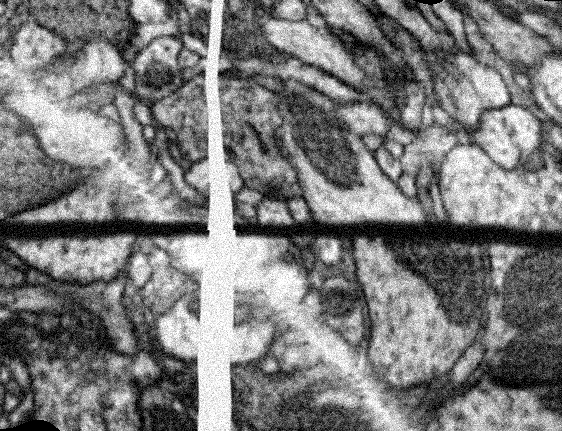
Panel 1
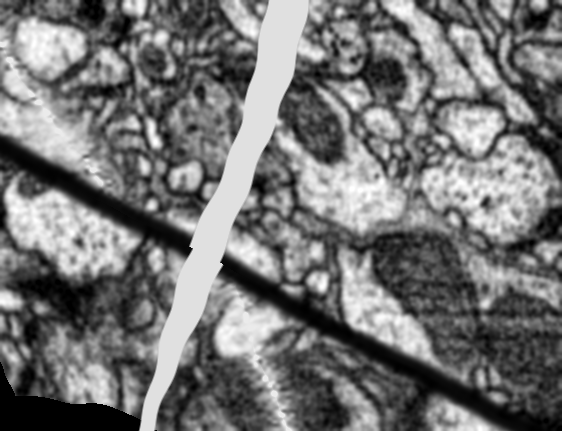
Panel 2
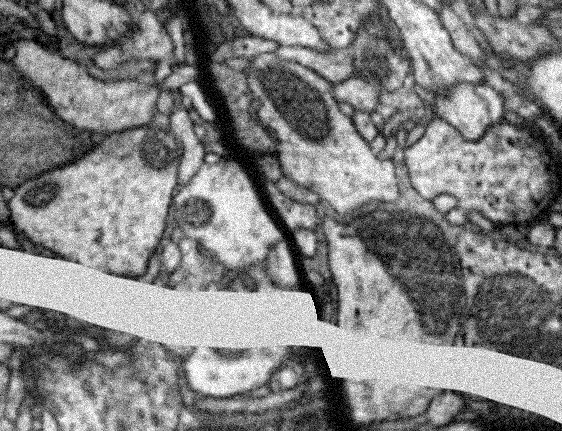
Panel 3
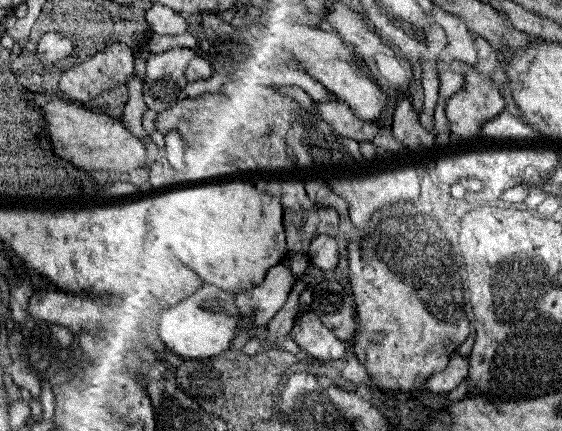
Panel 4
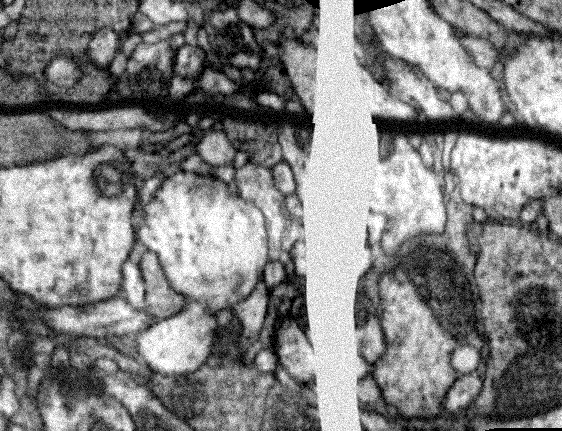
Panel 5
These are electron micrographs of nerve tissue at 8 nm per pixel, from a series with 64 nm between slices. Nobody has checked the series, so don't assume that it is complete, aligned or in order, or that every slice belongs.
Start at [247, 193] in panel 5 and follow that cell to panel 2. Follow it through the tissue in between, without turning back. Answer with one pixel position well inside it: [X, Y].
[301, 255]

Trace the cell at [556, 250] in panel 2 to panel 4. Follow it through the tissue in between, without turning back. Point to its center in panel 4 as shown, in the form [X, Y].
[548, 208]

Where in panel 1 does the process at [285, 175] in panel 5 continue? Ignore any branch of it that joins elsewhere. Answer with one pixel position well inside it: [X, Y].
[299, 210]

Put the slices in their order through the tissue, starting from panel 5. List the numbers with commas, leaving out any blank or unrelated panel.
5, 4, 1, 3, 2

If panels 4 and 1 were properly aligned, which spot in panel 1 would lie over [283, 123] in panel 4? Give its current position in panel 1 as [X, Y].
[280, 118]

